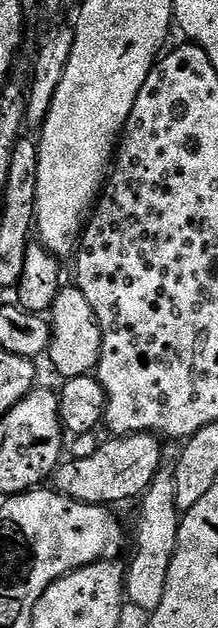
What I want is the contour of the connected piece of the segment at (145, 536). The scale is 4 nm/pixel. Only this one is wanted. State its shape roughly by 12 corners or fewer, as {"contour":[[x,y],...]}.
{"contour":[[166,440],[144,491],[128,576],[170,574],[179,537],[176,473],[184,442]]}

